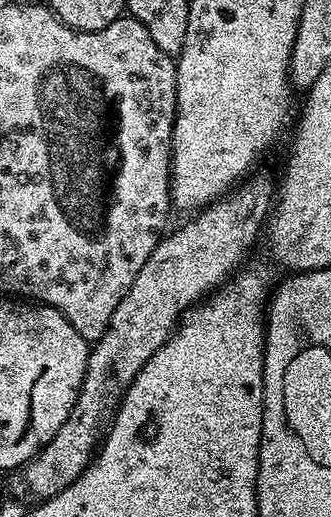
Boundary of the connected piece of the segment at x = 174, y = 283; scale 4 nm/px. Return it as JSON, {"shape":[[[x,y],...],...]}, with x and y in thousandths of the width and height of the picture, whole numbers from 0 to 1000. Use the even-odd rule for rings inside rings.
{"shape":[[[767,338],[755,340],[752,350],[713,360],[671,385],[656,385],[628,400],[604,406],[592,414],[601,418],[571,426],[544,447],[523,449],[520,445],[495,453],[480,472],[468,476],[450,505],[438,505],[426,528],[414,528],[414,544],[402,544],[390,567],[366,582],[366,590],[353,590],[323,640],[272,673],[263,689],[263,720],[251,731],[233,776],[208,807],[196,807],[196,822],[184,822],[160,853],[148,853],[148,861],[127,865],[66,905],[69,942],[106,963],[106,969],[160,963],[172,954],[184,954],[184,946],[208,946],[208,938],[221,938],[221,930],[245,923],[245,915],[287,886],[293,867],[314,847],[317,828],[344,805],[372,762],[390,752],[414,721],[426,721],[438,698],[450,698],[450,691],[462,691],[462,683],[474,683],[474,675],[486,675],[486,667],[498,667],[498,660],[517,654],[517,646],[541,631],[541,619],[553,615],[559,603],[577,600],[583,590],[598,588],[640,563],[671,555],[743,511],[734,507],[746,501],[746,484],[779,462],[785,468],[789,449],[810,429],[813,410],[825,400],[825,379],[837,369],[828,352],[819,356],[795,338]]]}

